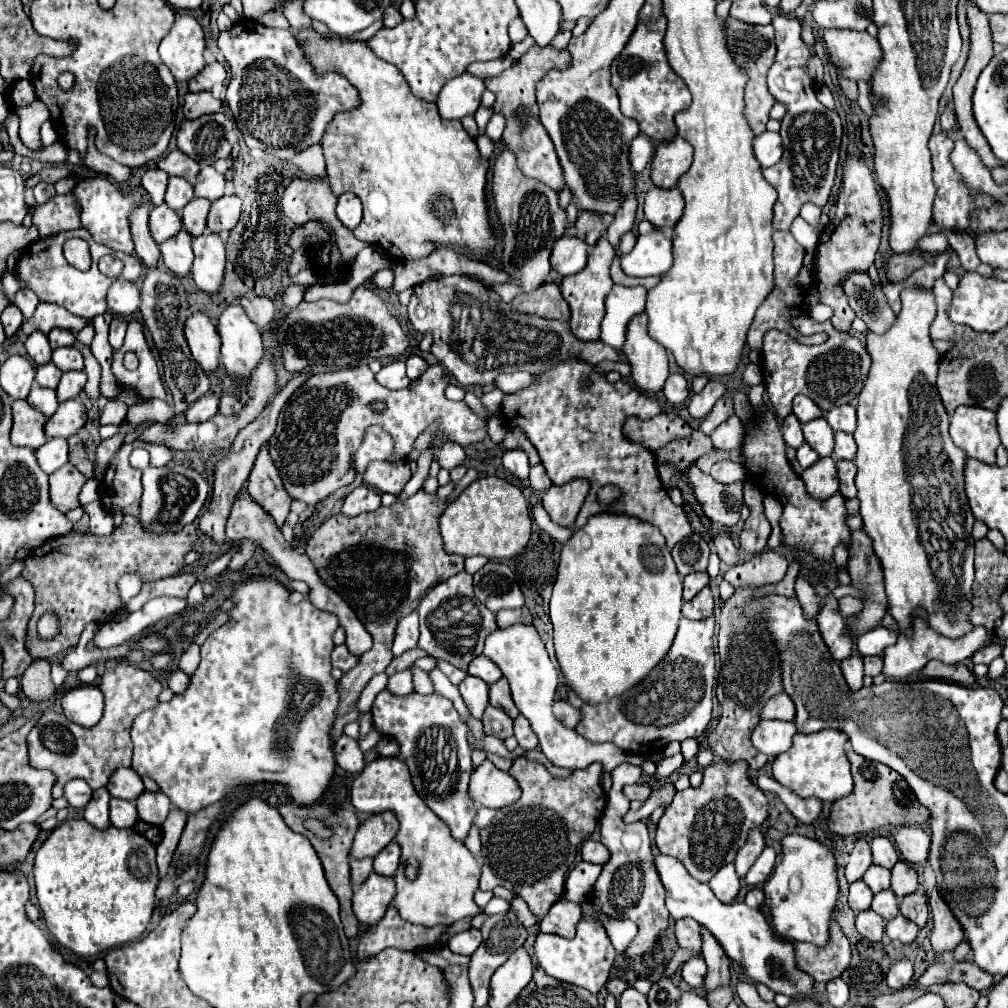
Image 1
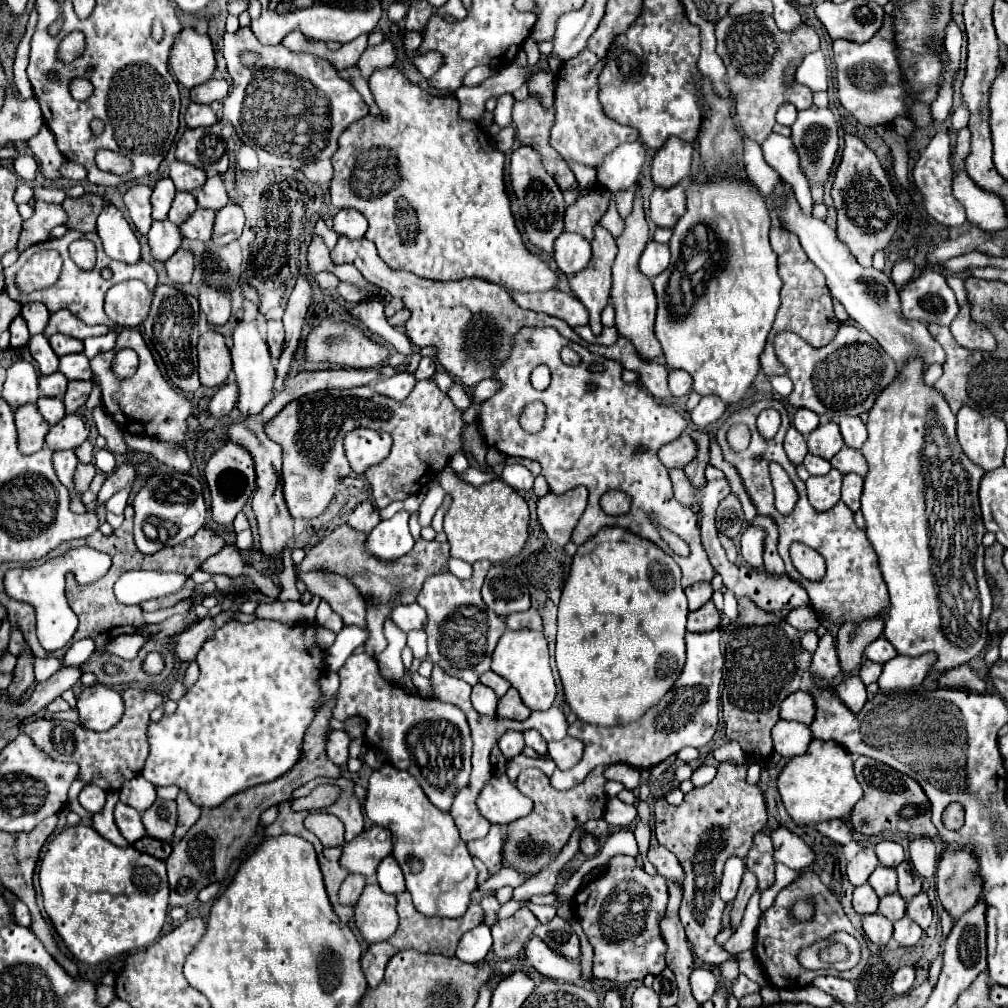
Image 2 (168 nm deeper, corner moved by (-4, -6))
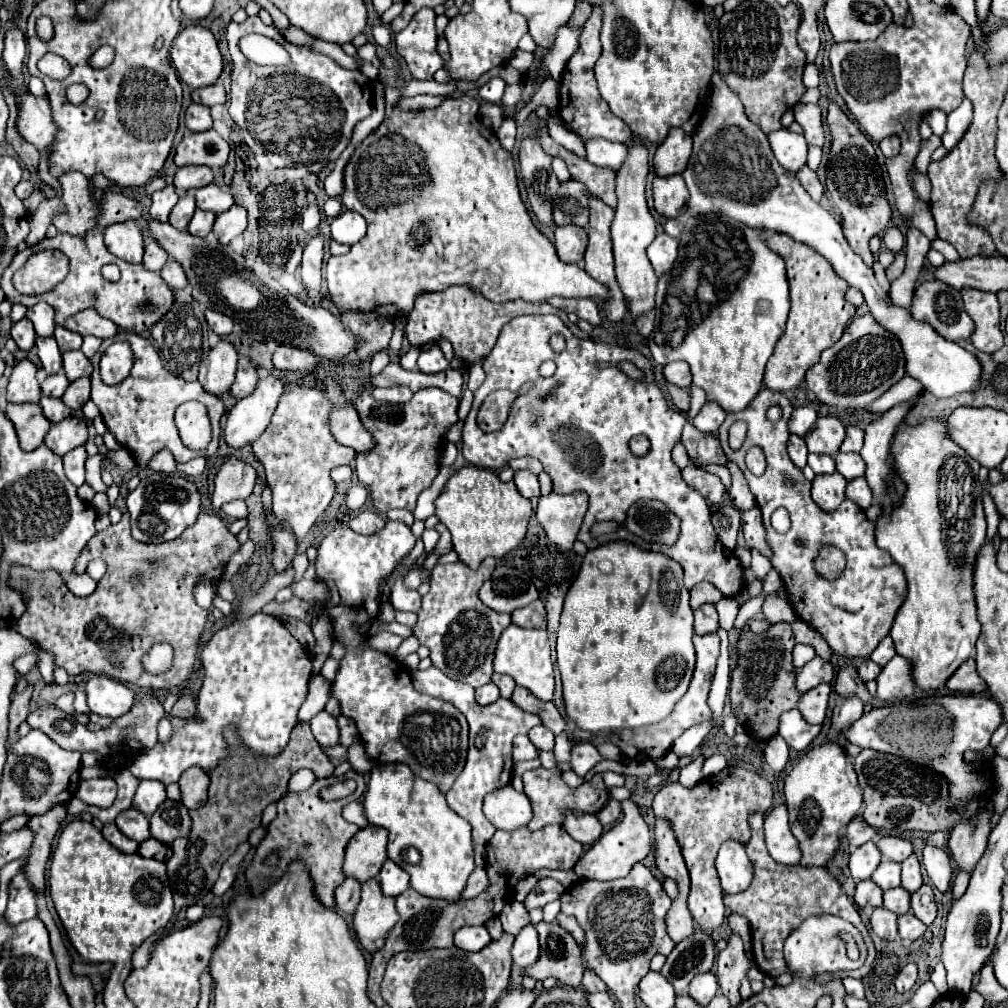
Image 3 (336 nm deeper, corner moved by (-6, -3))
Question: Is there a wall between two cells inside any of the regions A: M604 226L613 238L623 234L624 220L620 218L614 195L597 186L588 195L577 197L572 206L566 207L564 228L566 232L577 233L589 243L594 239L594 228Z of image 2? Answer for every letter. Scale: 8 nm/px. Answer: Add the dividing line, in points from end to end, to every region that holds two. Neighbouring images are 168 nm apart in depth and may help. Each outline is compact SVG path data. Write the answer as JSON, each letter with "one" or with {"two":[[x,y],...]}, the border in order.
{"A":{"two":[[612,194],[609,197],[608,208],[599,221],[600,224]]}}

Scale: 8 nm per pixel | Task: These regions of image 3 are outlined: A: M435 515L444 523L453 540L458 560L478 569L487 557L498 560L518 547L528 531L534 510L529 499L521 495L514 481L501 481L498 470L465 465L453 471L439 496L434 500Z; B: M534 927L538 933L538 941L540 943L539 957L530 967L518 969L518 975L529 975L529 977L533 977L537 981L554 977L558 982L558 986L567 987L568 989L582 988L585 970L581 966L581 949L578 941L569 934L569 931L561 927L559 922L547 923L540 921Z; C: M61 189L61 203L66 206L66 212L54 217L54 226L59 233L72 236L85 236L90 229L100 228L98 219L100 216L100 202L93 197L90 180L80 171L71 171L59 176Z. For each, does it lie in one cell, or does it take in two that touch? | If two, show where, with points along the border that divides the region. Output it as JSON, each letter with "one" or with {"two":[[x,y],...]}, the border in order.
{"A":"one","B":"one","C":"one"}

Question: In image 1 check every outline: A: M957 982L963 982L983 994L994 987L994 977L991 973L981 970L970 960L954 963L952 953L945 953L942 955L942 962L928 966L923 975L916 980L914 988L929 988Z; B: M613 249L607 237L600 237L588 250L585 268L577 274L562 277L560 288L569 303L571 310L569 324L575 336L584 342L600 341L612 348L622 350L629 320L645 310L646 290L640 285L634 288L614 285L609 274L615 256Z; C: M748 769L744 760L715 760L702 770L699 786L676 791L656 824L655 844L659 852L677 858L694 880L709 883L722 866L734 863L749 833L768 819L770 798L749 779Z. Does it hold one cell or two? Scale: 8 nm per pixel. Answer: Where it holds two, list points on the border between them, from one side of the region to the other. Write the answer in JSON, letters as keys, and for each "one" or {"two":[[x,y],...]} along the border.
{"A":"one","B":{"two":[[614,285],[610,288],[604,299],[604,311],[599,324],[600,340]]},"C":"one"}

